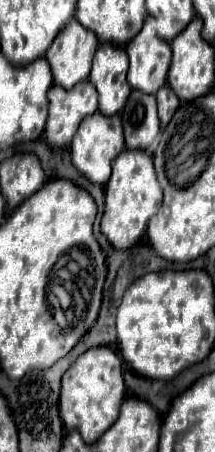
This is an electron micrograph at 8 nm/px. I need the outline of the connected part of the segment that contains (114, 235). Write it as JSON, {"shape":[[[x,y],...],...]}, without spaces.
{"shape":[[[125,149],[113,161],[113,175],[105,185],[105,213],[101,219],[101,231],[109,239],[109,243],[125,251],[133,247],[145,233],[147,221],[159,211],[161,207],[161,187],[155,177],[153,157],[139,149]]]}

